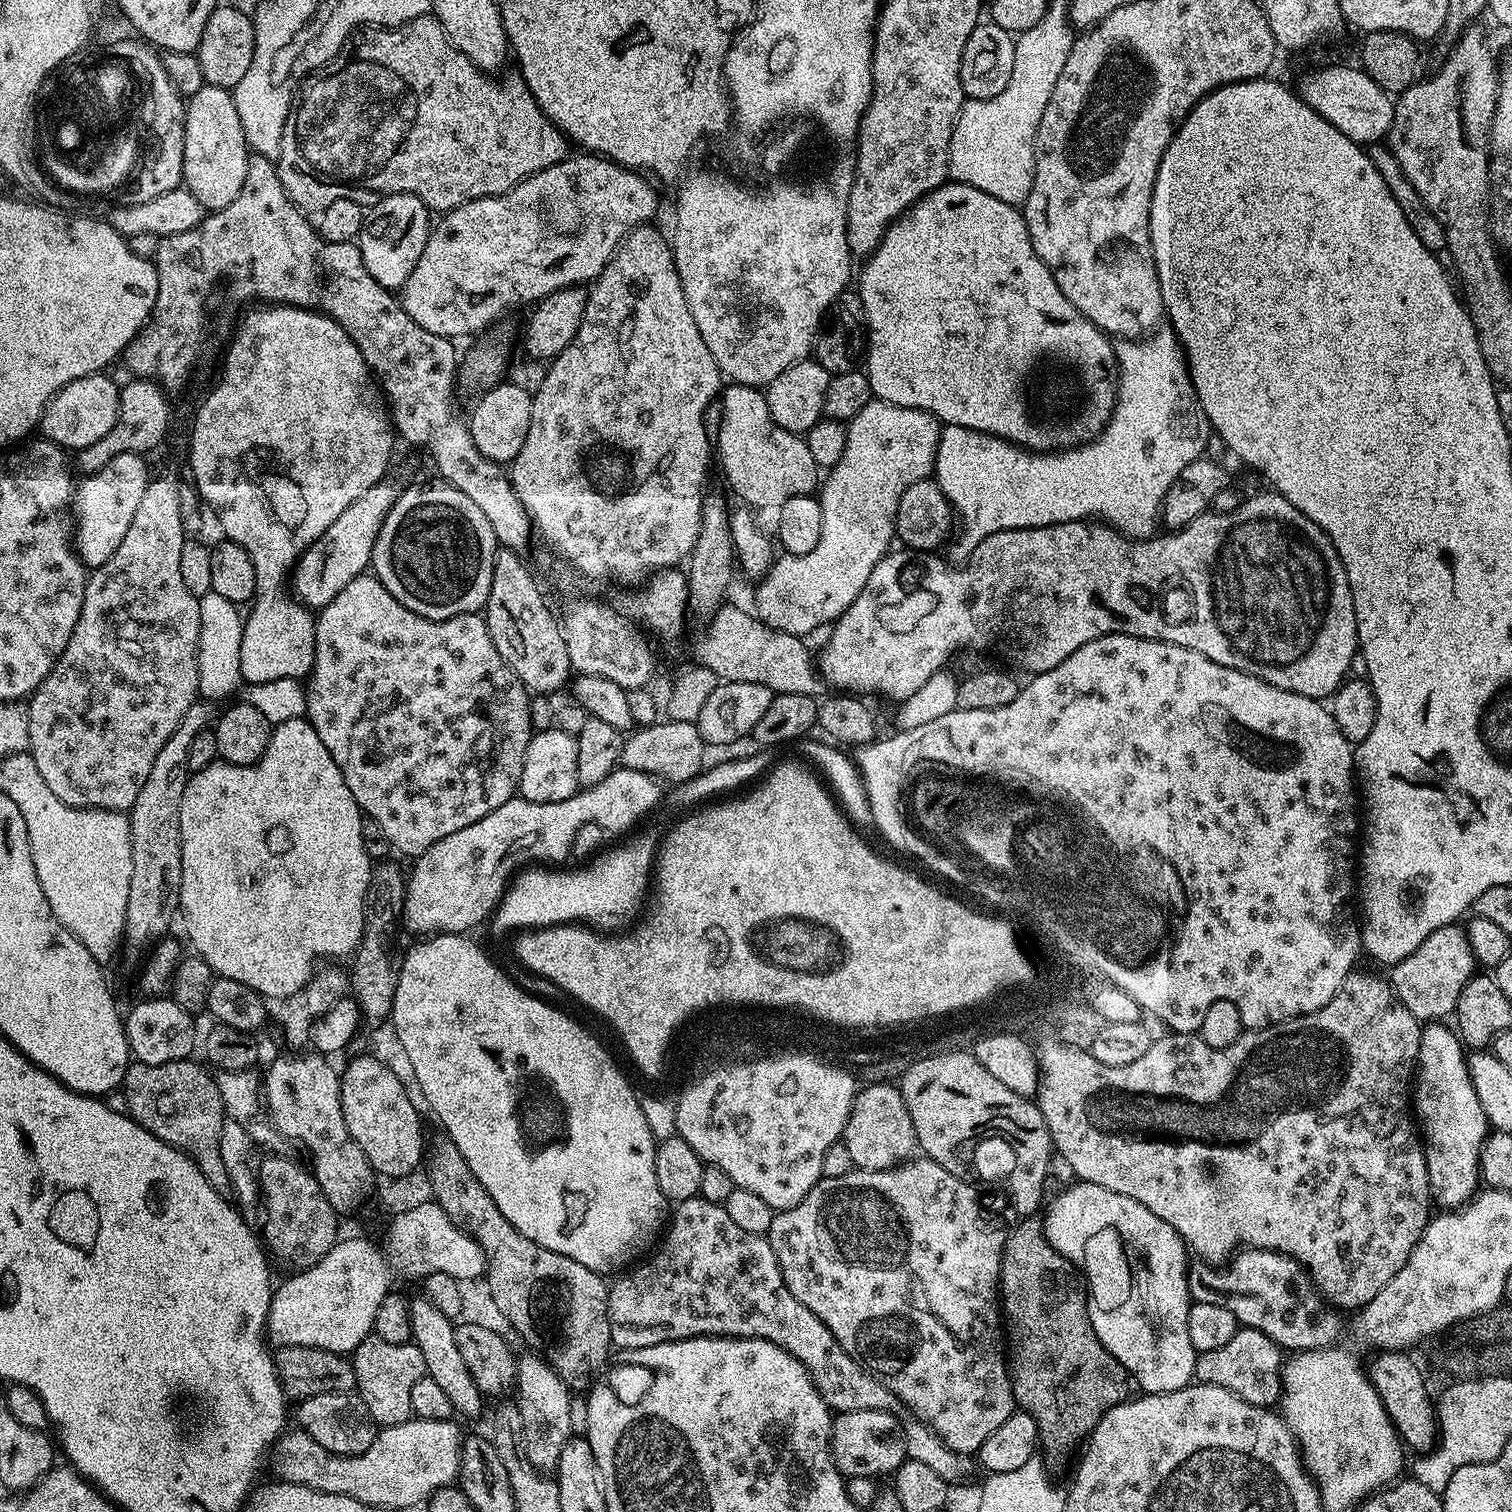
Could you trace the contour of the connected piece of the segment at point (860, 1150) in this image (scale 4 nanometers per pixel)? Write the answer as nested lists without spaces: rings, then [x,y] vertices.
[[[890,1082],[869,1083],[864,1087],[859,1091],[856,1102],[852,1106],[852,1112],[848,1116],[842,1137],[855,1167],[857,1169],[886,1169],[907,1161],[913,1155],[911,1154],[912,1148],[914,1152],[917,1142],[914,1122],[910,1122],[910,1114],[906,1110],[906,1102],[902,1098],[899,1087]]]

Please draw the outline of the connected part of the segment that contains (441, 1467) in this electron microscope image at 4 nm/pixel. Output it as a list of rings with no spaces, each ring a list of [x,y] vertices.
[[[413,1418],[389,1428],[380,1428],[367,1450],[353,1456],[334,1454],[326,1450],[326,1446],[318,1446],[310,1434],[295,1431],[285,1431],[271,1453],[272,1464],[280,1475],[277,1477],[283,1483],[349,1496],[378,1510],[423,1505],[439,1488],[449,1487],[460,1475],[462,1431],[452,1420]]]

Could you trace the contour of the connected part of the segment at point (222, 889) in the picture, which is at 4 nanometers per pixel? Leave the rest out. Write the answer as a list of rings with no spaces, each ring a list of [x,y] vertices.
[[[304,716],[292,718],[286,722],[275,725],[272,729],[272,737],[266,746],[266,750],[262,754],[262,758],[258,758],[258,762],[247,764],[246,766],[238,766],[237,764],[226,764],[223,762],[213,762],[202,770],[191,773],[186,782],[186,790],[182,794],[182,814],[180,815],[180,829],[182,830],[182,886],[180,887],[180,912],[182,920],[184,916],[184,928],[188,931],[188,940],[192,943],[191,951],[200,959],[205,960],[213,970],[217,977],[226,979],[234,979],[235,982],[248,986],[250,990],[257,995],[267,999],[286,998],[296,993],[303,993],[308,986],[308,981],[314,975],[314,969],[317,967],[316,959],[319,956],[332,956],[328,958],[340,958],[336,956],[351,957],[355,953],[356,947],[360,945],[360,941],[364,938],[364,910],[368,902],[368,887],[372,881],[372,869],[374,862],[366,854],[366,846],[362,842],[362,822],[365,817],[360,811],[358,802],[354,802],[354,794],[350,794],[350,786],[346,786],[346,778],[342,778],[342,774],[338,770],[338,762],[334,762],[334,758],[330,758],[330,750],[326,750],[322,738],[318,738],[318,730],[314,730],[314,726]]]

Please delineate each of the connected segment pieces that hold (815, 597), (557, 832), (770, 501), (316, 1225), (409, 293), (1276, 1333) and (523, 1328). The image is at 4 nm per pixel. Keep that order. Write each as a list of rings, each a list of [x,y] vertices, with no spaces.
[[[873,398],[855,417],[847,421],[846,427],[846,450],[823,477],[822,487],[818,492],[822,506],[822,538],[818,538],[818,546],[814,546],[810,554],[777,555],[771,568],[754,588],[756,619],[774,630],[782,630],[801,638],[808,638],[815,628],[820,628],[823,624],[831,625],[851,606],[854,598],[862,594],[862,586],[866,586],[874,566],[878,566],[880,559],[887,556],[893,547],[896,515],[902,494],[906,494],[906,490],[910,490],[914,482],[929,479],[936,467],[936,451],[942,425],[929,412],[894,406],[887,404],[885,400]]]
[[[618,766],[602,782],[590,788],[580,788],[570,798],[562,802],[530,802],[525,796],[515,795],[498,810],[490,810],[486,818],[478,818],[471,826],[466,826],[455,834],[446,834],[442,842],[430,846],[421,856],[415,857],[412,876],[407,877],[404,889],[404,910],[402,924],[412,932],[420,934],[468,934],[471,928],[487,921],[500,905],[500,899],[507,892],[510,881],[521,870],[529,866],[560,866],[564,859],[572,856],[574,834],[587,824],[602,826],[605,834],[620,832],[628,834],[641,823],[647,812],[652,812],[656,804],[648,800],[648,788],[656,792],[662,788],[661,781],[650,774]]]
[[[729,383],[723,389],[719,404],[720,433],[717,436],[715,433],[714,448],[718,460],[720,456],[720,468],[741,505],[753,510],[779,510],[792,496],[811,496],[817,491],[822,469],[810,455],[807,439],[778,426],[760,388]]]
[[[280,1154],[265,1155],[268,1157],[261,1162],[260,1166],[258,1164],[258,1171],[255,1173],[260,1189],[259,1199],[262,1201],[262,1216],[264,1214],[262,1240],[273,1257],[276,1255],[284,1264],[293,1264],[293,1269],[303,1270],[319,1262],[335,1246],[338,1239],[336,1233],[338,1213],[330,1206],[330,1202],[322,1194],[322,1186],[318,1186],[315,1176],[307,1167],[302,1168],[286,1157],[276,1155]]]
[[[599,154],[580,155],[584,156],[569,155],[567,158],[558,161],[558,163],[544,168],[541,172],[528,176],[521,184],[514,186],[511,192],[471,200],[452,209],[451,212],[443,213],[439,217],[440,225],[437,228],[435,225],[429,231],[428,241],[422,250],[422,258],[418,258],[410,278],[406,278],[403,289],[398,296],[400,303],[404,305],[406,314],[410,314],[410,318],[414,318],[414,322],[418,322],[418,326],[422,326],[422,330],[430,330],[430,334],[438,334],[449,338],[472,336],[475,332],[490,327],[503,312],[510,311],[515,304],[532,306],[563,288],[587,285],[589,282],[595,281],[604,267],[608,265],[609,260],[616,253],[616,249],[623,244],[625,236],[632,229],[647,225],[651,221],[648,219],[655,214],[660,200],[656,197],[655,186],[657,187],[657,185],[647,175],[630,168],[624,168],[621,164],[616,164],[613,160],[608,160],[605,156]]]
[[[1249,1248],[1237,1251],[1223,1266],[1213,1266],[1207,1262],[1196,1262],[1186,1272],[1186,1292],[1195,1303],[1214,1302],[1214,1306],[1226,1306],[1234,1314],[1237,1325],[1262,1330],[1282,1350],[1289,1353],[1305,1352],[1314,1348],[1331,1348],[1340,1336],[1340,1316],[1333,1305],[1320,1294],[1320,1289],[1312,1283],[1308,1271],[1293,1256],[1284,1252],[1271,1252],[1265,1248]]]
[[[446,1134],[431,1137],[426,1148],[426,1168],[428,1164],[428,1184],[432,1187],[431,1199],[454,1222],[458,1230],[462,1230],[474,1242],[478,1242],[484,1251],[486,1261],[486,1281],[488,1292],[492,1295],[492,1304],[508,1319],[508,1324],[529,1344],[533,1353],[539,1354],[560,1377],[569,1390],[587,1389],[593,1383],[596,1371],[608,1360],[608,1351],[614,1345],[610,1338],[610,1318],[608,1317],[609,1281],[603,1275],[586,1266],[582,1262],[574,1262],[574,1258],[566,1258],[566,1254],[558,1254],[554,1250],[546,1250],[546,1246],[538,1246],[526,1234],[522,1234],[494,1206],[494,1198],[486,1194],[482,1182],[474,1178],[474,1170],[466,1166],[466,1158],[454,1146],[454,1142]]]

